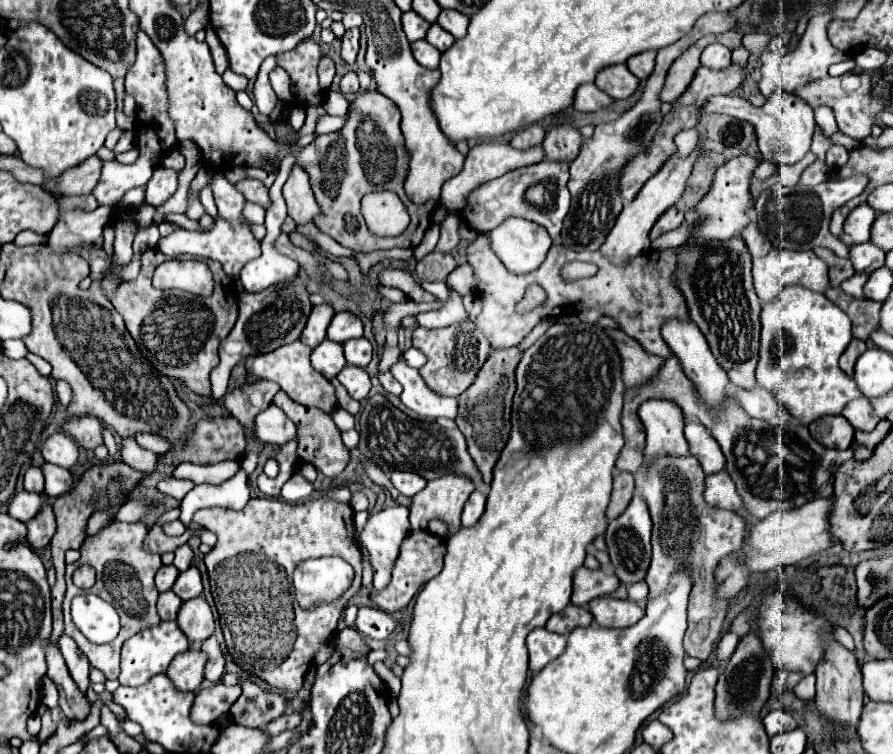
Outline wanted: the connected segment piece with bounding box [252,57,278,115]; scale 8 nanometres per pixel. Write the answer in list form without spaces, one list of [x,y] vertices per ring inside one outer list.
[[[268,57],[260,67],[260,73],[258,73],[258,79],[256,79],[256,85],[254,85],[254,91],[252,91],[254,101],[256,101],[262,115],[270,115],[276,101],[278,101],[274,89],[270,87],[270,81],[268,81],[268,73],[272,71],[272,67],[276,67],[276,59]]]

